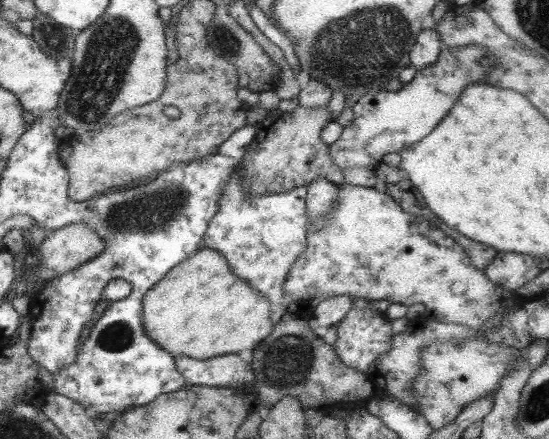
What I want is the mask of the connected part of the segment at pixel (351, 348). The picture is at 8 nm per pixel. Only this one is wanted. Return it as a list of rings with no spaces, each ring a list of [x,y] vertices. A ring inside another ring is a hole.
[[[352,297],[352,309],[344,315],[343,321],[336,325],[338,340],[333,345],[335,353],[351,369],[366,373],[382,355],[386,355],[394,346],[394,329],[384,313],[372,311],[366,299]]]

